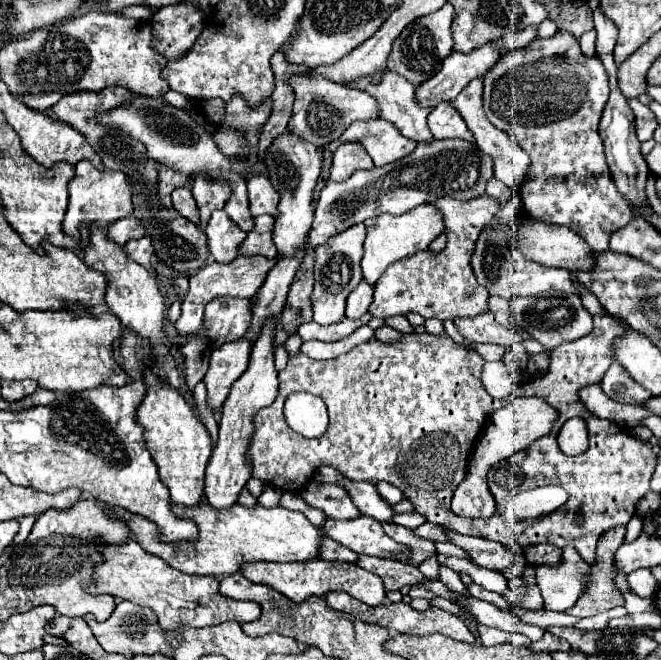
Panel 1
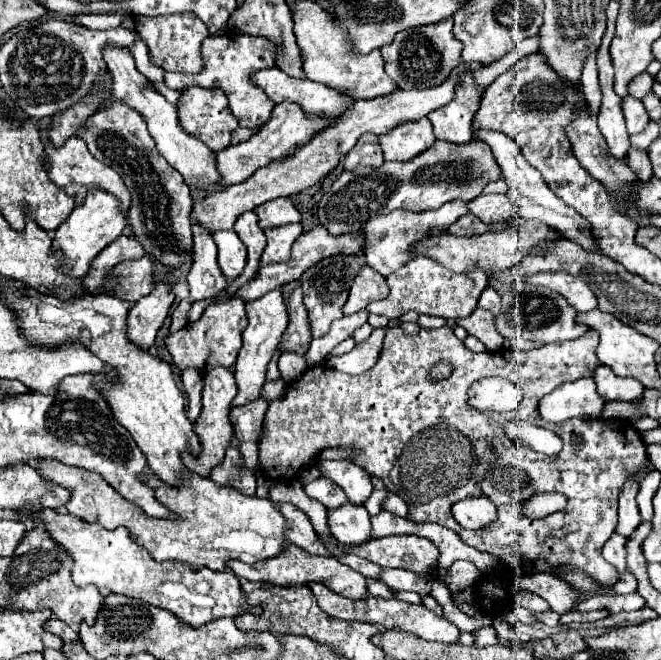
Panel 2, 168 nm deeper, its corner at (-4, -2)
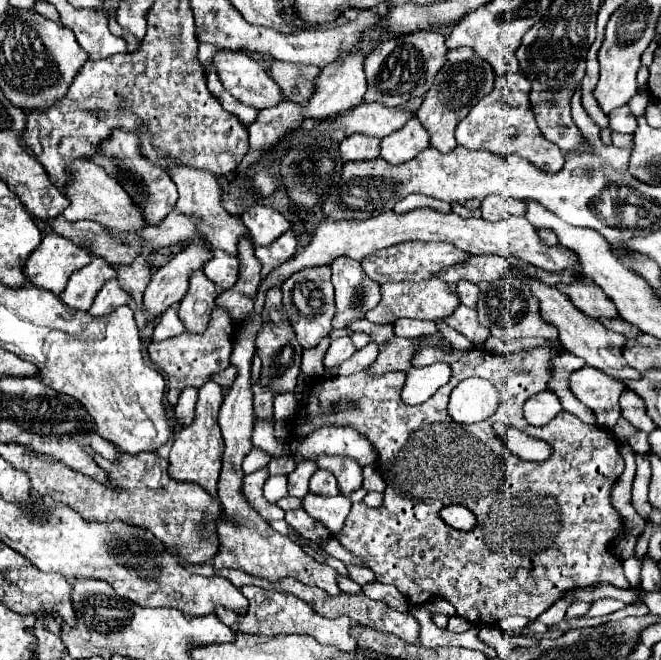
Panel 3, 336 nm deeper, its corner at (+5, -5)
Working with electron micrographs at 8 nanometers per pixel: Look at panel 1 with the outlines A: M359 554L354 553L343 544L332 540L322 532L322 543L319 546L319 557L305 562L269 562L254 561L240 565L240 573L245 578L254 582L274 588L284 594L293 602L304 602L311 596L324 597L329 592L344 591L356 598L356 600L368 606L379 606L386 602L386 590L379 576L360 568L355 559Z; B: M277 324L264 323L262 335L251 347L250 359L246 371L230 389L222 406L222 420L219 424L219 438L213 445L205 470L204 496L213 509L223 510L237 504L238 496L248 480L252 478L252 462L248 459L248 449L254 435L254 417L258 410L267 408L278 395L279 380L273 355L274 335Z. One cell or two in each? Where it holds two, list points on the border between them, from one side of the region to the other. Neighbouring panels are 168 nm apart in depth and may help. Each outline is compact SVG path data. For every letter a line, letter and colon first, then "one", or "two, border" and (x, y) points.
A: two, border (318, 557), (336, 559), (354, 563)
B: one

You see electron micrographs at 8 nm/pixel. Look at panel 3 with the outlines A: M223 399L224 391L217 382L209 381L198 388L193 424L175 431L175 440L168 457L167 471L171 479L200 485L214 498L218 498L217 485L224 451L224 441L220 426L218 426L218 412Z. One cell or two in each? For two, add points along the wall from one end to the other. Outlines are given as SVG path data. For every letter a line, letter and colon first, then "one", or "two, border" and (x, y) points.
A: one

